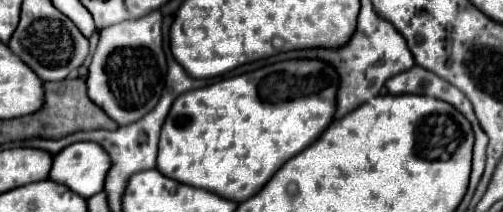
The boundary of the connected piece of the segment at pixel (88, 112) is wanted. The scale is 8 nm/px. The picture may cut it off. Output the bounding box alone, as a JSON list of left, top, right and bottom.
[40,83,118,139]

